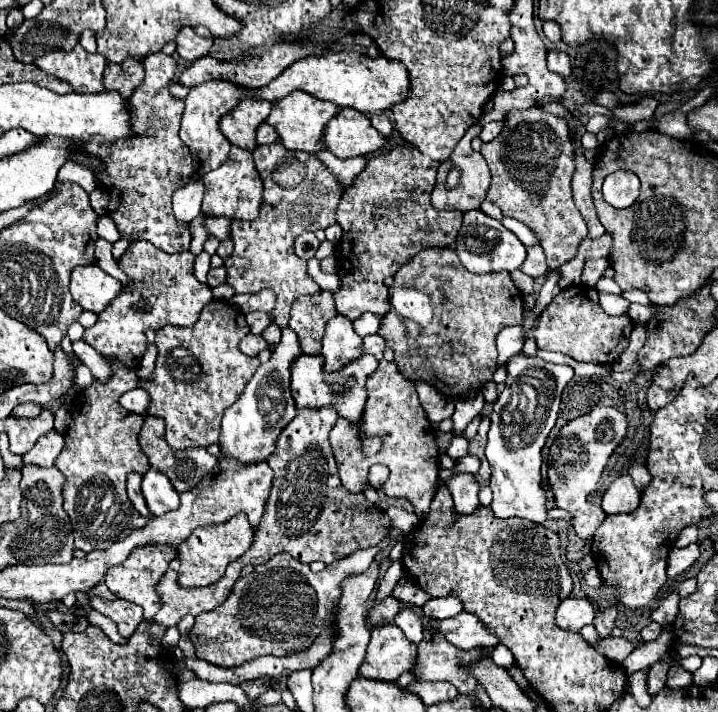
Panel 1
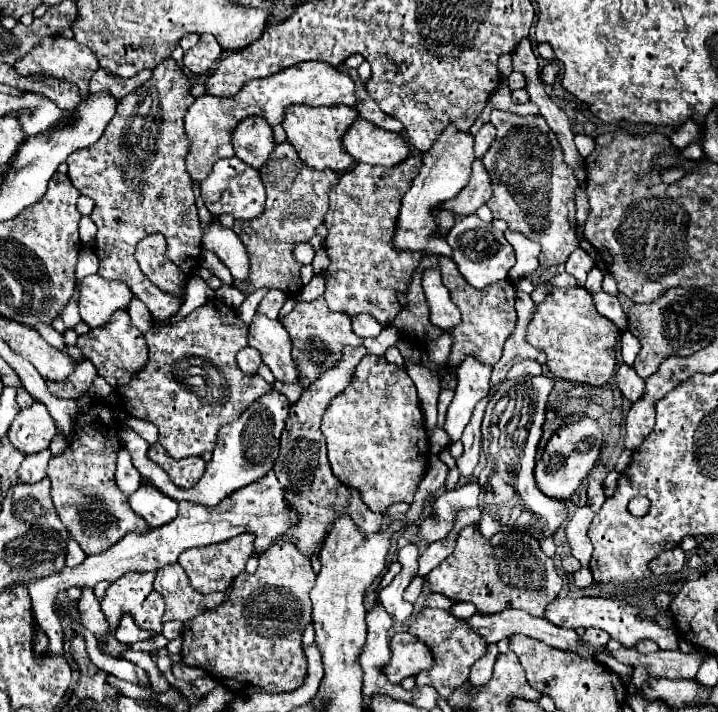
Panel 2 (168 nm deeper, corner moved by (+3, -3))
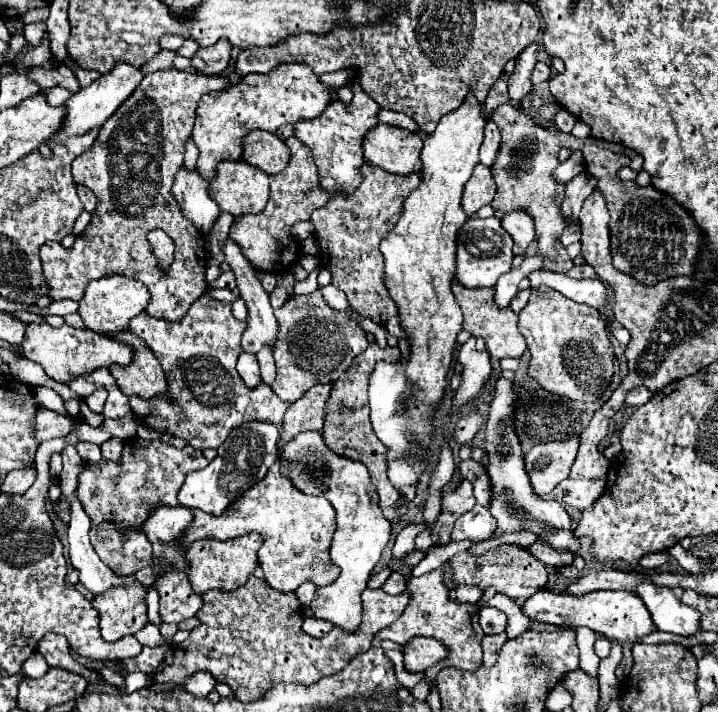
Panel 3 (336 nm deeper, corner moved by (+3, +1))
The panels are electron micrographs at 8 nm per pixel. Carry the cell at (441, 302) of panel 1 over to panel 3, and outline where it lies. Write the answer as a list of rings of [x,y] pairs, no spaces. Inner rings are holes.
[[[454,282],[452,286],[454,294],[458,294],[458,304],[464,312],[464,330],[468,330],[470,334],[474,336],[480,336],[486,340],[486,348],[488,348],[488,354],[494,356],[494,358],[520,358],[526,350],[526,340],[524,336],[518,332],[516,328],[516,322],[518,322],[518,316],[510,310],[510,308],[504,308],[500,310],[496,304],[494,304],[494,288],[478,288],[478,290],[470,290],[470,288],[464,288],[462,284]]]

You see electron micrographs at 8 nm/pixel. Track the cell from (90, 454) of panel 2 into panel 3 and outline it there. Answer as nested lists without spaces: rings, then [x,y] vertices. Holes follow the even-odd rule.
[[[100,524],[90,530],[90,542],[116,576],[124,578],[152,564],[152,544],[144,532],[118,532],[114,524]]]

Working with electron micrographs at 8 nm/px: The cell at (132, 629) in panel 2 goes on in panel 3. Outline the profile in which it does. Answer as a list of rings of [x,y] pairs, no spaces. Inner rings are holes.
[[[148,624],[138,634],[134,634],[142,646],[172,646],[172,638],[164,638],[158,630],[158,626]]]

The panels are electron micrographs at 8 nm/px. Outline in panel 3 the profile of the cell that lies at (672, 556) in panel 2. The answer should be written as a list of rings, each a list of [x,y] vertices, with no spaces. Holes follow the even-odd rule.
[[[654,552],[654,554],[646,554],[642,560],[640,560],[640,568],[646,568],[646,570],[658,570],[662,568],[666,562],[668,562],[668,552]]]

